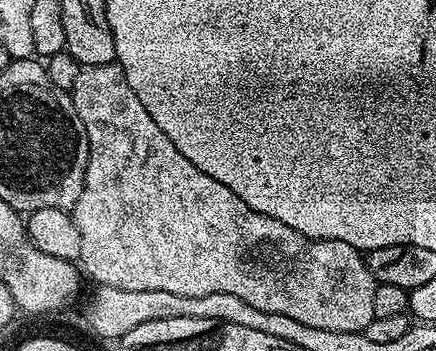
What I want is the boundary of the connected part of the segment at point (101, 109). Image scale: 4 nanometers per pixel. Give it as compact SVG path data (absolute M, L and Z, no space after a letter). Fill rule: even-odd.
M114 62L83 66L80 76L76 76L72 97L90 149L84 188L72 211L76 228L80 228L80 266L87 279L95 278L97 285L128 288L131 292L177 292L179 296L228 292L240 296L252 308L260 308L260 312L276 312L331 332L361 334L372 324L378 283L366 267L363 251L340 240L304 236L296 228L248 208L232 188L224 188L220 180L200 172L192 160L180 156L176 144L148 116L148 108L132 92L121 66Z

